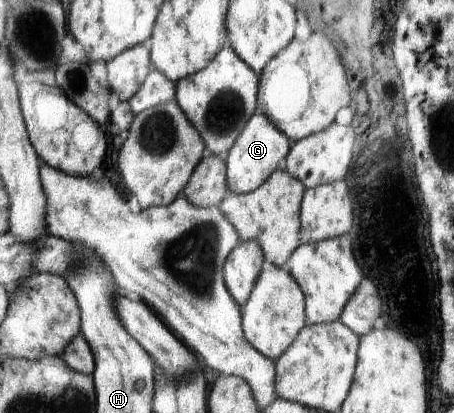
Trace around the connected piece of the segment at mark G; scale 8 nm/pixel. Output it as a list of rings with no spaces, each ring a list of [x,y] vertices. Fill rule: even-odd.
[[[259,104],[224,157],[228,189],[234,194],[250,194],[260,188],[274,174],[279,162],[287,157],[290,147],[288,138],[268,120],[264,107]]]

